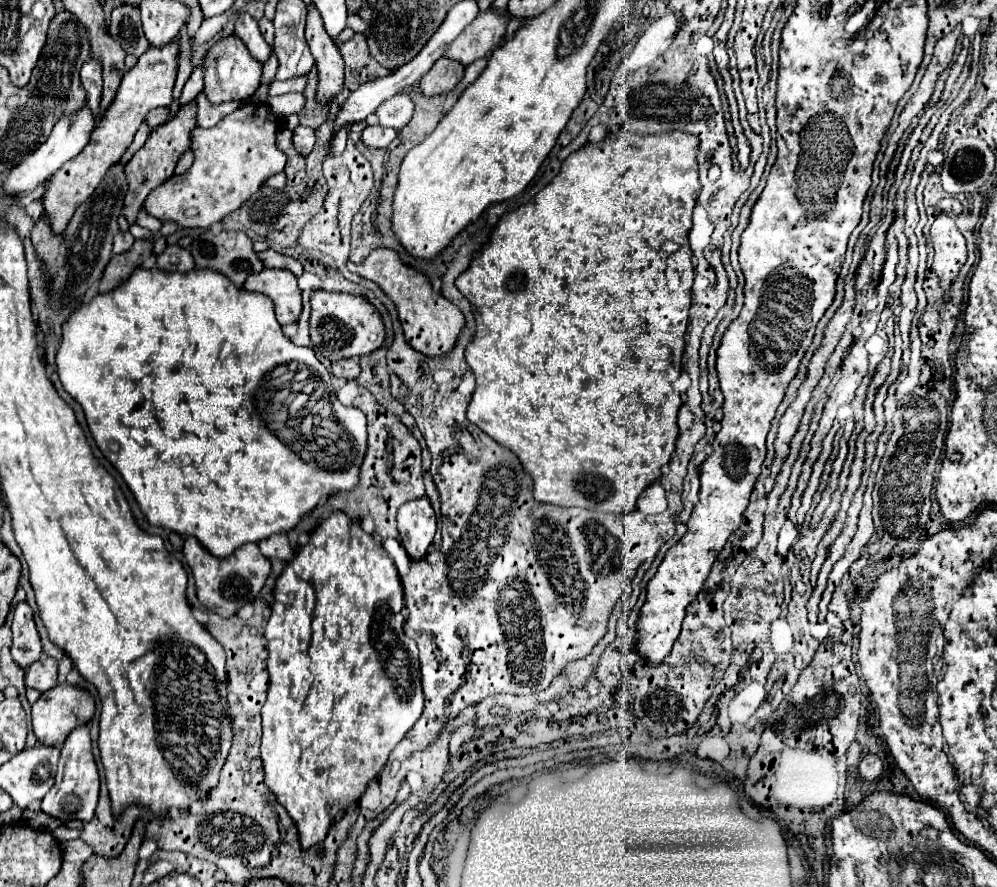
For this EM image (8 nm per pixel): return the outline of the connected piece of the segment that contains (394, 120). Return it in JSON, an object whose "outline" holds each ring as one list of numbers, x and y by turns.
{"outline":[[396,94,392,96,392,100,386,100,384,104,380,104,380,108,376,110,376,116,380,118,380,126,402,130,410,122,412,110,414,110,414,104,410,96]]}

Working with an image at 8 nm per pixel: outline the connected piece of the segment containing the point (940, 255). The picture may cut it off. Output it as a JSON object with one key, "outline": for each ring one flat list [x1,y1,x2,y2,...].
{"outline":[[932,226,930,240,934,246,932,270,940,280,940,288,946,292,944,300,950,300,950,286,968,258,966,238,960,234,958,228]]}

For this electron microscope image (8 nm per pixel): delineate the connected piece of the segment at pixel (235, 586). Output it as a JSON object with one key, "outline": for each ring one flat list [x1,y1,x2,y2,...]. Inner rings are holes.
{"outline":[[186,538,184,558,194,574,196,588,198,588,198,600,208,610,216,612,222,618,232,618,246,602,254,602,260,590,264,588,270,576,270,570,272,570,270,560,262,556,256,544,244,544,244,548,238,548,228,560,216,560,198,540]]}

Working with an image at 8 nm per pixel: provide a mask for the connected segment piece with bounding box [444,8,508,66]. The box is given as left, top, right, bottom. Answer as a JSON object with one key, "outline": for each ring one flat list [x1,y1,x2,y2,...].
{"outline":[[492,8,486,10,486,14,478,16,444,52,444,58,458,60,464,66,478,58,486,58,492,54,496,44,502,40,502,34,506,30,506,18,496,14]]}

